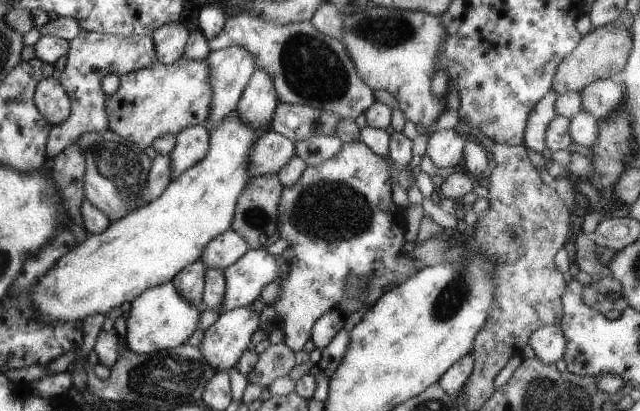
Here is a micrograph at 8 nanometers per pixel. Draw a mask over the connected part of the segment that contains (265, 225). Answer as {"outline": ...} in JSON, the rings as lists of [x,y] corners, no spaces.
{"outline":[[[267,173],[261,176],[250,177],[242,193],[238,196],[230,229],[241,235],[250,249],[267,249],[280,238],[278,206],[282,190],[283,185],[279,175],[277,173]]]}

